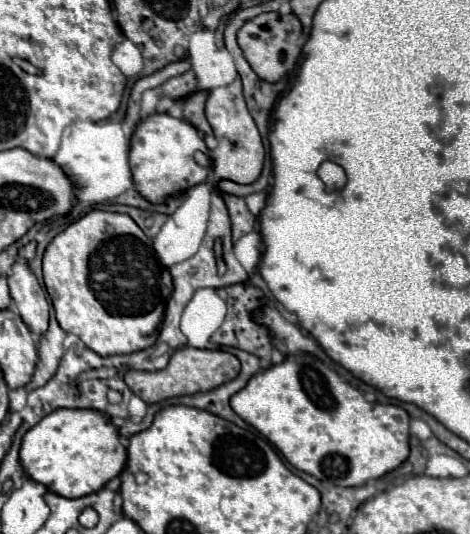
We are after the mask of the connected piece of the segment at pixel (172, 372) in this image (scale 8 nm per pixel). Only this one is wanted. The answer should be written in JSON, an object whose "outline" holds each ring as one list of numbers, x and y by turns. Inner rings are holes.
{"outline":[[180,347,172,353,168,365,160,371,126,371,124,381,134,395,146,403,158,403,178,395,192,395,200,391,210,391,226,381,232,381,240,373,240,361,226,351]]}

